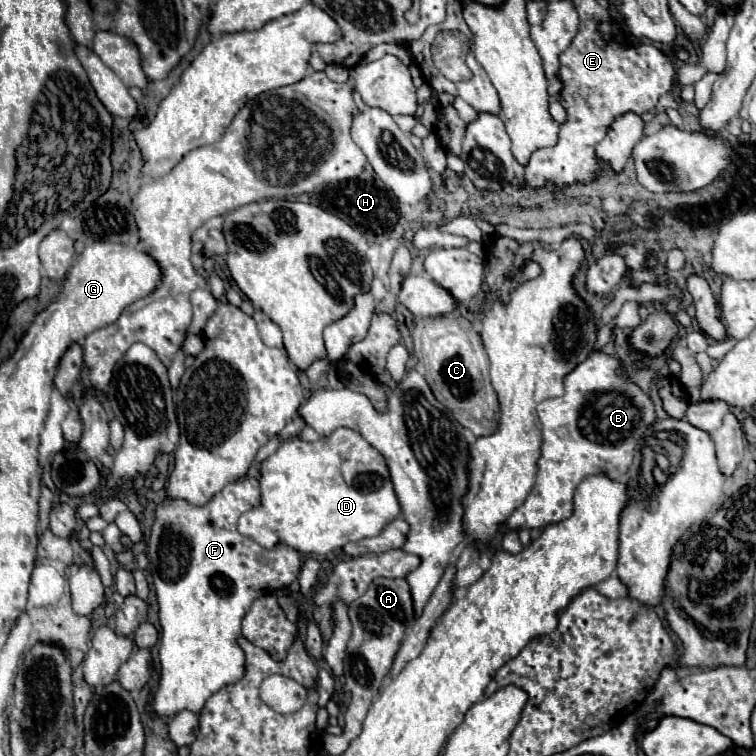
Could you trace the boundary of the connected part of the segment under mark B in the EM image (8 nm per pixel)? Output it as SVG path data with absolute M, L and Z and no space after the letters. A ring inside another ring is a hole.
M594 351L564 377L566 393L562 397L540 403L538 415L544 435L540 469L524 505L506 519L510 529L536 529L568 519L568 515L572 515L574 489L588 475L604 473L614 481L626 475L632 463L632 449L636 449L636 443L656 421L656 413L652 399L620 369L620 359L604 351Z

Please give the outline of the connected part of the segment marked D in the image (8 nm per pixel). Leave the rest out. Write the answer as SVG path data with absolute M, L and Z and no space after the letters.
M346 427L336 429L318 443L306 443L298 437L284 441L282 447L262 463L260 473L262 505L240 517L238 531L266 549L272 549L276 543L284 541L300 553L326 555L334 549L342 549L346 543L380 535L390 521L400 517L400 503L394 493L384 457L372 445L368 445L358 431Z

